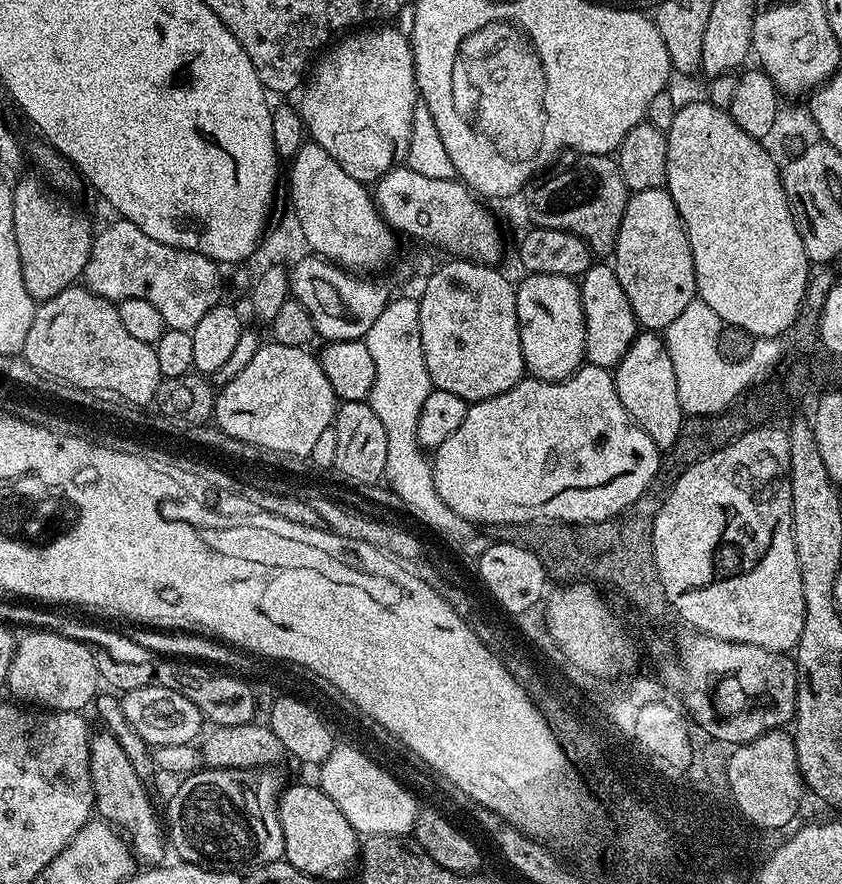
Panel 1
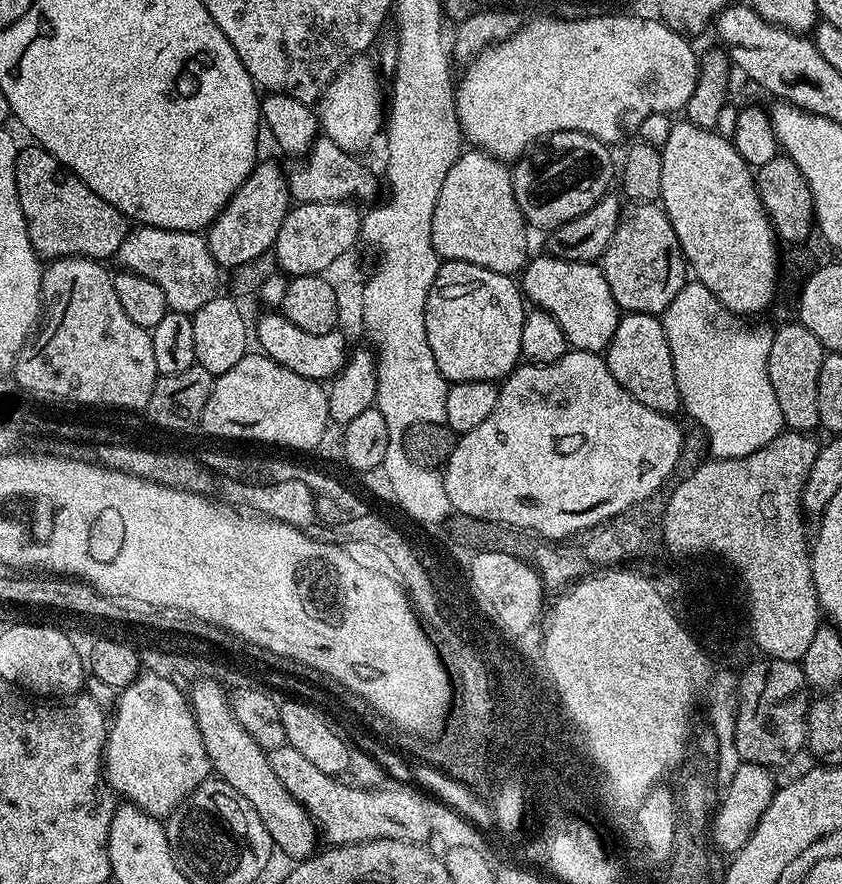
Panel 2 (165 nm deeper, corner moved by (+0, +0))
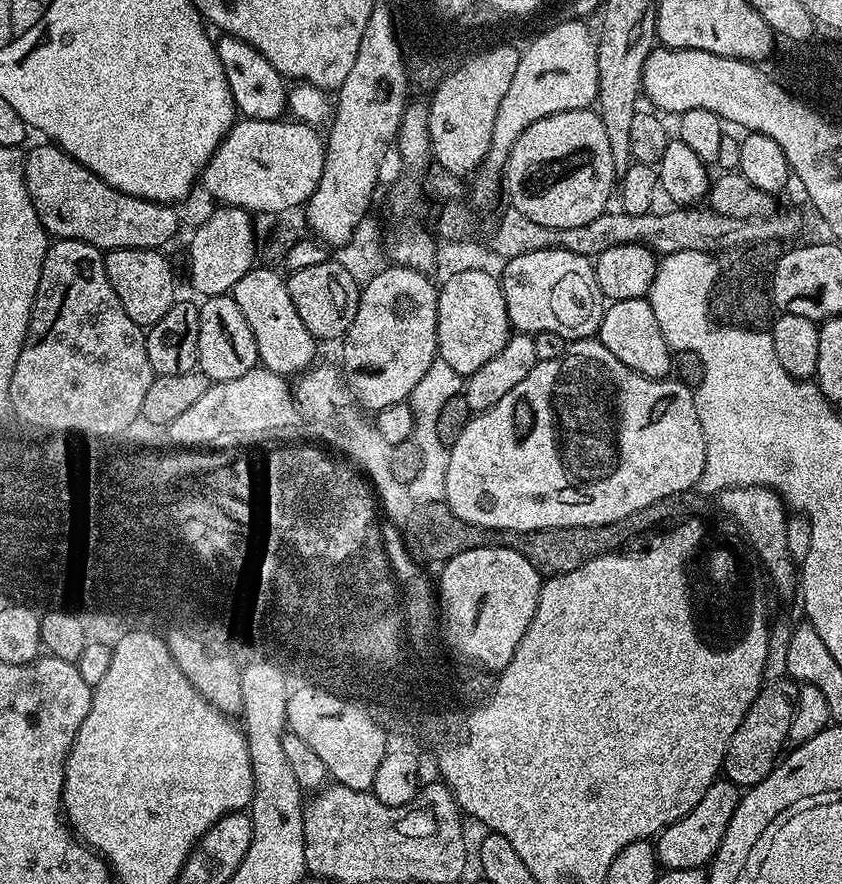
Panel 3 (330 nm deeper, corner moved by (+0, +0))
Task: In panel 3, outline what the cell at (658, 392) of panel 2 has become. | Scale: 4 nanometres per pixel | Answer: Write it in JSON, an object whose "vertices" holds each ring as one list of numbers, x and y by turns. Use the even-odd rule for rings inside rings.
{"vertices":[[626,298,613,300,605,307,604,317,600,323,598,338,618,362,630,366,638,374,651,380,662,380,669,375,672,368,673,349,669,348,666,338,662,338,662,326,654,318,652,303,647,298]]}

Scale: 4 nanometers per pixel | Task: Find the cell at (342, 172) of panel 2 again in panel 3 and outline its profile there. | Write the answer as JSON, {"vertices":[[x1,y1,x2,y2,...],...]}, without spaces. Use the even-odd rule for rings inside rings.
{"vertices":[[247,118,237,119,236,123,232,125,230,131,224,136,219,146,214,150,214,154,210,158,210,162,204,167,204,174,202,177,202,188,209,192,214,199,220,200,221,205,229,208,244,208,247,212,259,214,259,212,282,212,278,214,288,214,291,208,307,205,310,197,314,194,314,190,318,186,318,182,322,178,322,170,324,169,324,150,326,147,326,140,323,135,320,136,315,127,311,124,301,123,295,118,281,118,279,120,250,120]]}

